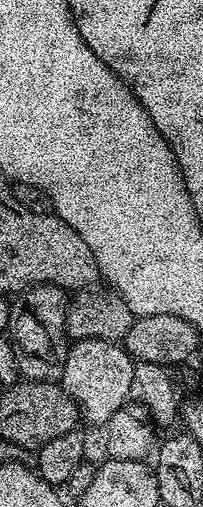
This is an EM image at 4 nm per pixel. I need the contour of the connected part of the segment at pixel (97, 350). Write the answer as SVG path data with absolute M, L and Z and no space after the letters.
M75 339L70 343L70 352L68 357L64 361L64 373L60 380L62 388L64 388L70 396L74 398L74 403L78 407L81 418L86 419L90 423L100 423L100 425L109 424L110 418L117 410L120 410L123 406L128 403L130 399L130 390L132 389L132 373L134 372L135 360L132 358L129 351L126 350L125 346L119 345L117 342L110 342L104 339Z

